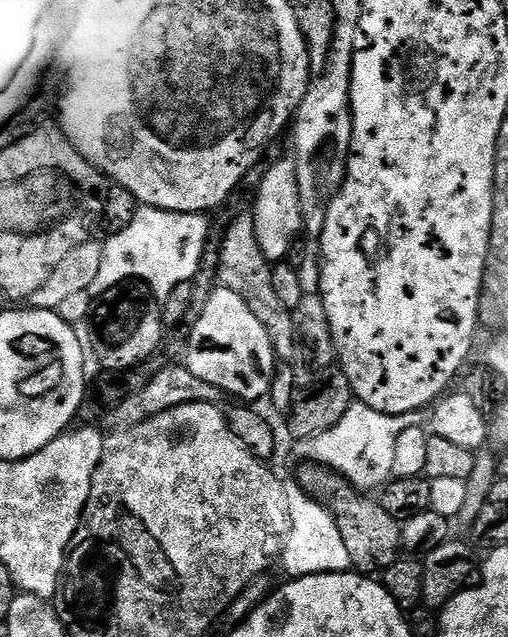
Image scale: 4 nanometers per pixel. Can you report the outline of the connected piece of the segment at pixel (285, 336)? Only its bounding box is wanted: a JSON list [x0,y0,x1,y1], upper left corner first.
[216,213,298,361]

